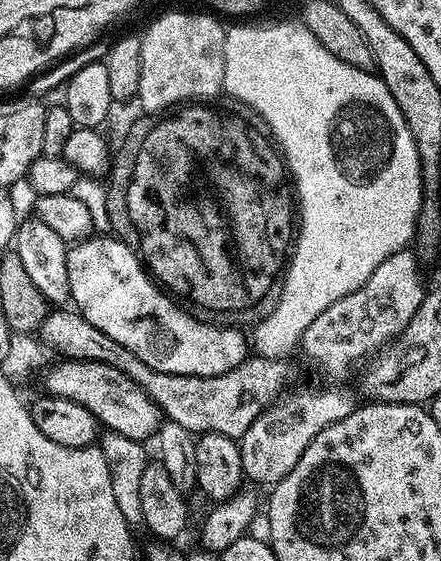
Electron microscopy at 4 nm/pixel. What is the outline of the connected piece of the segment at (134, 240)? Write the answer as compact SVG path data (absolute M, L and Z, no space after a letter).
M208 100L203 104L184 104L173 108L163 116L140 116L128 130L124 143L115 147L114 157L110 162L107 175L108 191L104 194L104 210L108 213L108 222L112 225L111 233L135 252L136 257L146 267L149 275L169 295L193 302L195 309L209 310L217 314L217 319L240 328L248 328L264 321L274 307L280 303L282 275L290 258L290 247L294 242L294 190L290 185L290 173L281 151L278 149L267 124L246 104L235 100Z

